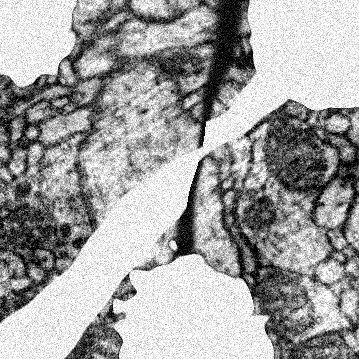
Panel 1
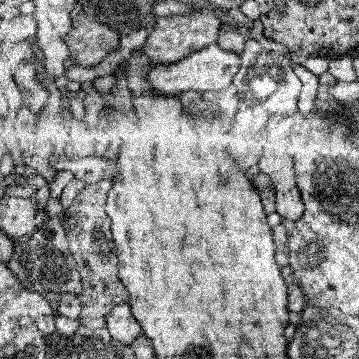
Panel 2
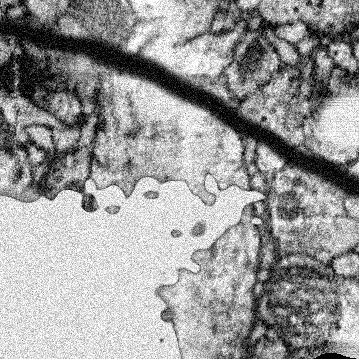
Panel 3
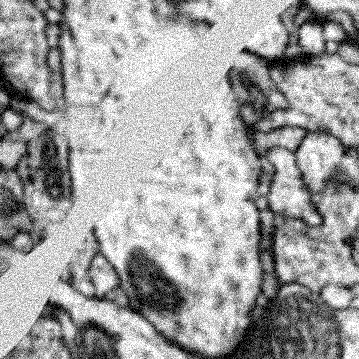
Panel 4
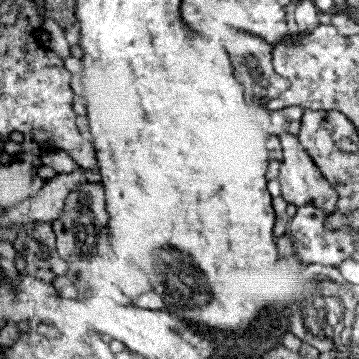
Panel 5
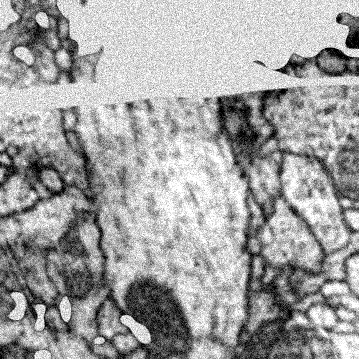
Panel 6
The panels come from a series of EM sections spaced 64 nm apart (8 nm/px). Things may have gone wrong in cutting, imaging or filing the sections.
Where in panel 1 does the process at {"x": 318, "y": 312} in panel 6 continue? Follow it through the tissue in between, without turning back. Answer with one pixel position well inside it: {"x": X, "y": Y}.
{"x": 332, "y": 272}

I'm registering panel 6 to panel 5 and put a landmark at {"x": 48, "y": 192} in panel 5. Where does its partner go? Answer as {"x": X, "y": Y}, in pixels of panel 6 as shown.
{"x": 40, "y": 207}

